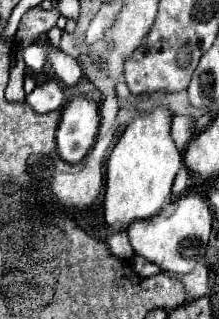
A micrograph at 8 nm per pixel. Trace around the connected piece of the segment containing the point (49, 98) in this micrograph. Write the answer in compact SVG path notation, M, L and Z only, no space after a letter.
M46 63L44 73L46 73L48 79L26 97L26 103L30 103L30 107L36 113L56 111L56 109L62 109L66 105L66 93L62 89L62 85L58 83L58 79L56 79L54 69L52 69L50 63Z

